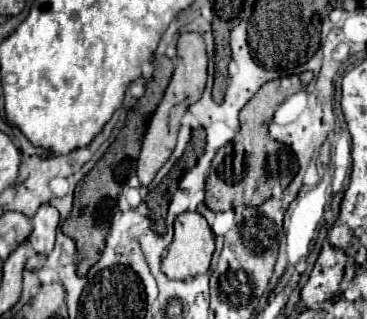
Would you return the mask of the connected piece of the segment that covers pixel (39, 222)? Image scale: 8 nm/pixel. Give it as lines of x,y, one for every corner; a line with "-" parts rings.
42,205
38,213
32,217
32,235
30,235
30,245
42,253
48,255
54,249
54,239
56,239
56,229
60,225
60,213
52,205

